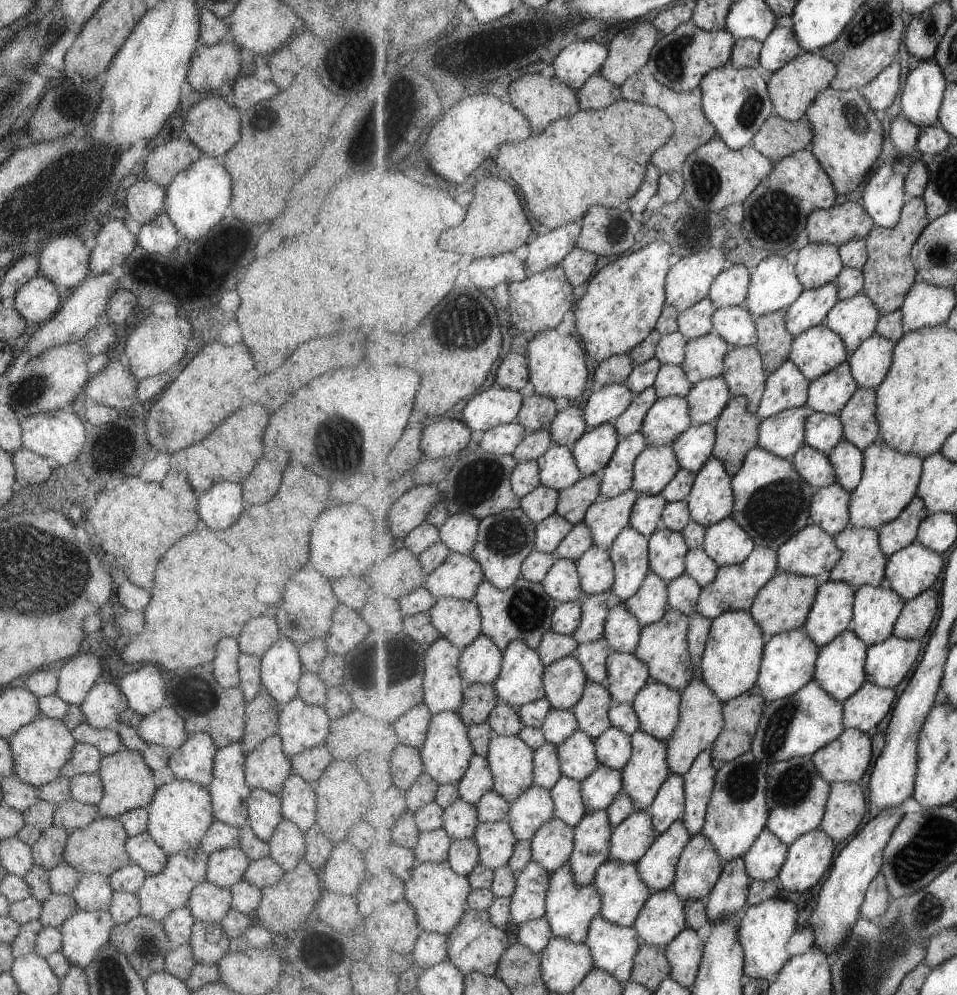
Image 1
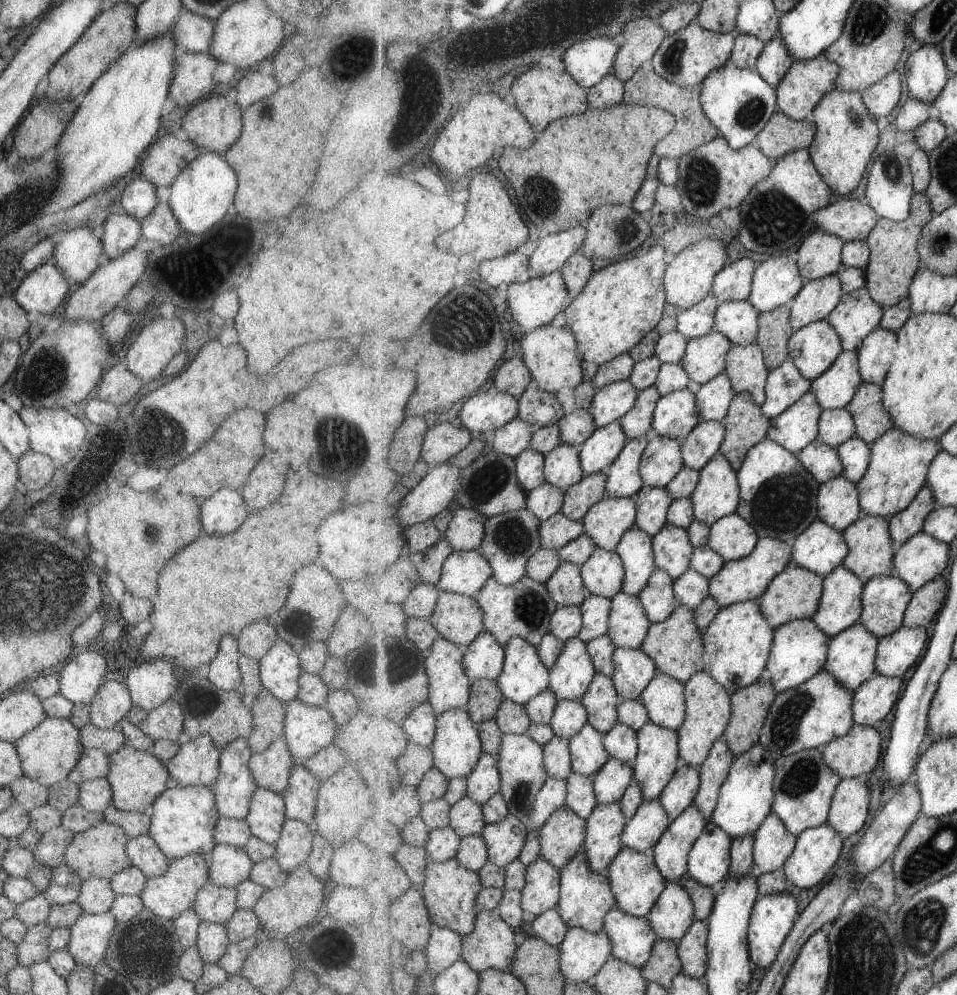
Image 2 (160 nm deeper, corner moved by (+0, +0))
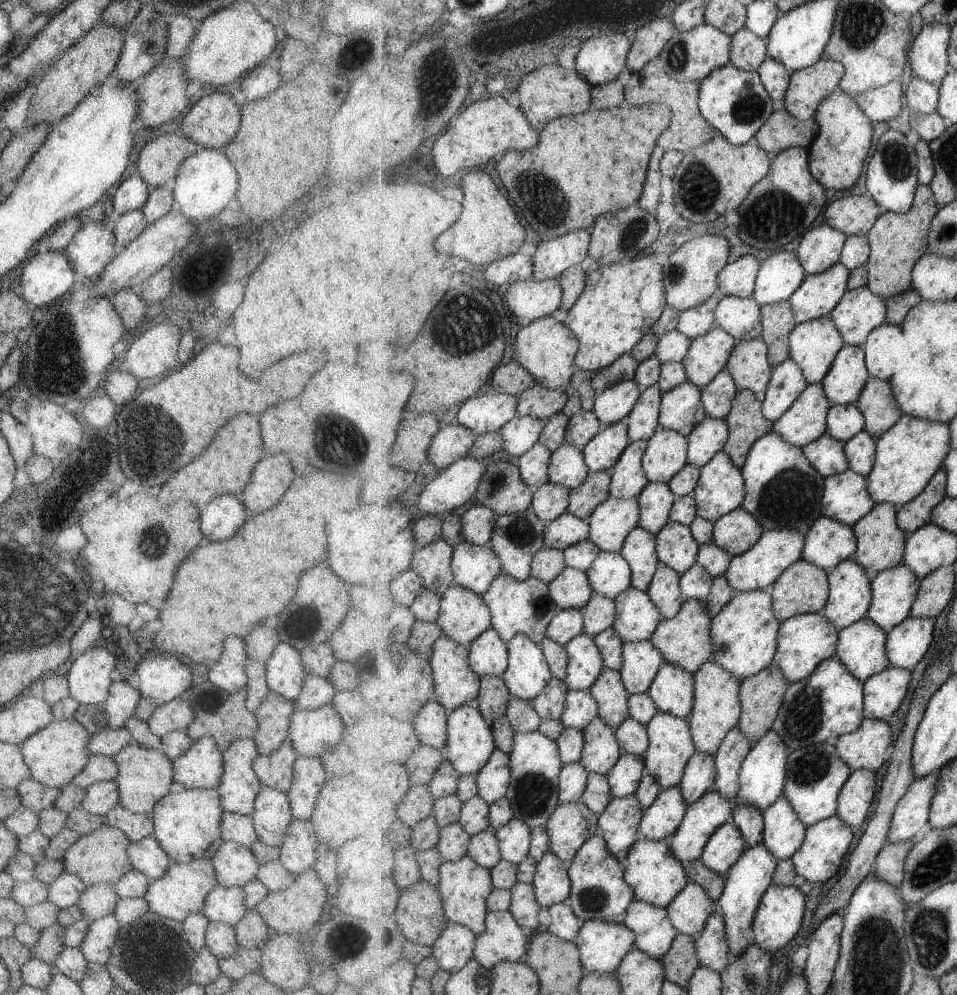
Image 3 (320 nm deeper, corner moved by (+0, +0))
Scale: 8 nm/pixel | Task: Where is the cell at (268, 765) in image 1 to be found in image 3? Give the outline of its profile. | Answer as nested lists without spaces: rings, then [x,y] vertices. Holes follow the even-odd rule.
[[[285,739],[277,750],[253,759],[254,776],[262,787],[271,787],[286,793],[292,779],[292,764],[296,757],[292,744]]]

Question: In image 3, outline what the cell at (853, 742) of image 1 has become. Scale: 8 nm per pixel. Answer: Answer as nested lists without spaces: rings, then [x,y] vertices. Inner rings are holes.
[[[865,717],[861,728],[837,740],[840,757],[852,768],[879,770],[888,762],[895,742],[889,722]]]

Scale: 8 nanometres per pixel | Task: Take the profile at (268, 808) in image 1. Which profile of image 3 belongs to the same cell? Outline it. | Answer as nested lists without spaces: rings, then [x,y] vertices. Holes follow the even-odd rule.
[[[261,787],[257,792],[249,816],[257,838],[263,844],[277,848],[293,820],[286,793],[271,787]]]

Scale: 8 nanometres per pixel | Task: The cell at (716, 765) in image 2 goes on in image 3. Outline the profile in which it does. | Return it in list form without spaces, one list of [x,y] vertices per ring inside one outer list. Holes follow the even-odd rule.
[[[735,727],[722,742],[716,758],[716,781],[711,791],[717,791],[722,797],[734,801],[738,796],[740,785],[740,770],[743,761],[749,756],[755,744],[741,728]]]

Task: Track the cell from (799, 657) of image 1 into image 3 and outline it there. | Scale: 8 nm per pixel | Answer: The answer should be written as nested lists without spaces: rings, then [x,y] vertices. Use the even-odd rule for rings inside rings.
[[[805,613],[783,621],[774,664],[781,668],[790,682],[810,677],[821,662],[837,656],[839,632],[837,626],[821,613]]]

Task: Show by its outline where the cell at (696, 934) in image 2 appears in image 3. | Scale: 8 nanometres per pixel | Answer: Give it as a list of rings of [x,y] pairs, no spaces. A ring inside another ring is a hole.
[[[720,909],[707,921],[705,930],[696,938],[700,964],[717,972],[725,970],[734,959],[732,944],[726,929],[726,918]]]

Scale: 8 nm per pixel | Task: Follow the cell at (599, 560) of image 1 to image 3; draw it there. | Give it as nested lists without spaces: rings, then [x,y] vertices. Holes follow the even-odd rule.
[[[600,551],[586,572],[595,593],[616,599],[632,586],[634,572],[624,554]]]

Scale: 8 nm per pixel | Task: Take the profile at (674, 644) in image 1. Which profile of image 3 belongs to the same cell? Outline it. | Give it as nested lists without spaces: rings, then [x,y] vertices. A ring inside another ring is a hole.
[[[686,599],[681,612],[675,618],[663,619],[660,622],[650,641],[664,654],[667,662],[681,665],[685,670],[695,674],[701,666],[713,658],[713,619],[706,601]]]

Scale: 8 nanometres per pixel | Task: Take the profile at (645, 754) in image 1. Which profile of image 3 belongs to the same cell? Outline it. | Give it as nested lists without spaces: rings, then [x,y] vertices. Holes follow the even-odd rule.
[[[659,712],[647,726],[650,734],[650,747],[644,755],[646,758],[644,774],[654,776],[665,789],[680,785],[688,762],[698,752],[688,717],[683,718],[671,713]]]

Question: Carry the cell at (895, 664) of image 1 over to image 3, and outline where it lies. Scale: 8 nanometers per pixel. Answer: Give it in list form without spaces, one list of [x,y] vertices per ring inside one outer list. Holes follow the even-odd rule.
[[[909,616],[888,632],[887,650],[890,666],[913,669],[935,642],[937,618]]]

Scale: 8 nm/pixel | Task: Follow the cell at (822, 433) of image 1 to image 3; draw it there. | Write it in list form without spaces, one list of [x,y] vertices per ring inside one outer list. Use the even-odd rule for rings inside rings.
[[[856,403],[833,404],[828,412],[828,433],[846,443],[866,429],[866,418]]]

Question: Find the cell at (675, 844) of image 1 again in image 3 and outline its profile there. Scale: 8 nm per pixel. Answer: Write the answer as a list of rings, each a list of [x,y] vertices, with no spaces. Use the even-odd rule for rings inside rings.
[[[709,791],[699,801],[690,804],[684,821],[669,842],[673,852],[685,864],[702,858],[704,848],[716,830],[734,815],[734,801]]]

